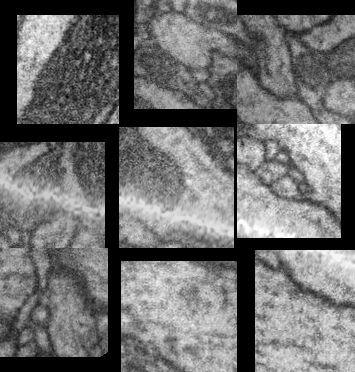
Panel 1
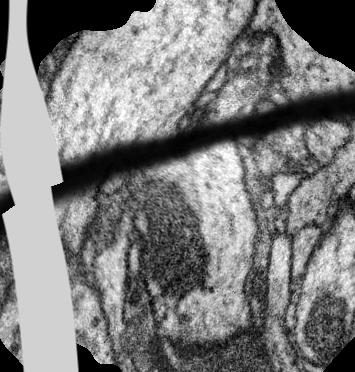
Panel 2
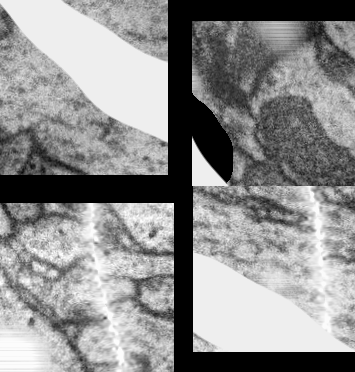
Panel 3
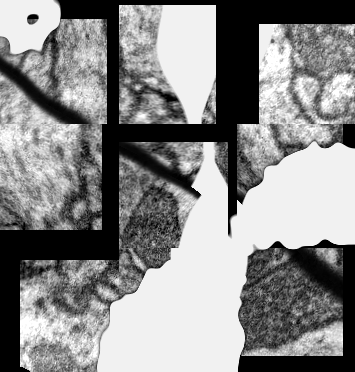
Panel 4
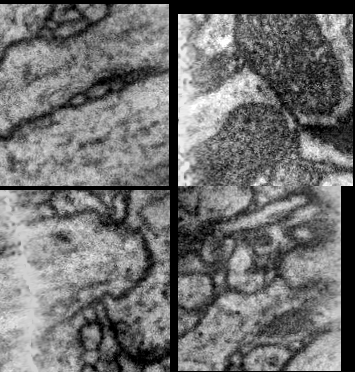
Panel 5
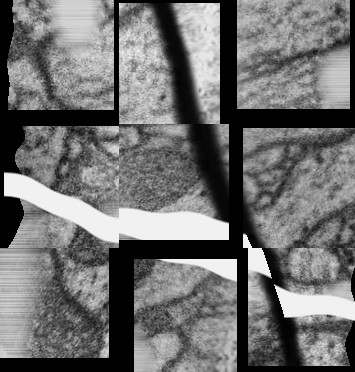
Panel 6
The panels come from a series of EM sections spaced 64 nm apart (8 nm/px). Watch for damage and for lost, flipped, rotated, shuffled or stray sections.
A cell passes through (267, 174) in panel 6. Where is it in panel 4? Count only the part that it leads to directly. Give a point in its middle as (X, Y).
(152, 102)

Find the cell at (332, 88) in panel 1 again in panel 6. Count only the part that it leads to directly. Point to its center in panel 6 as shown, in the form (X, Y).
(307, 259)

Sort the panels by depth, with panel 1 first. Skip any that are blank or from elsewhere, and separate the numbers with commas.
1, 4, 5, 6, 3, 2

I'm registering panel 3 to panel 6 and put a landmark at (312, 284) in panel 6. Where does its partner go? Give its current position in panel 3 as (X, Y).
(166, 273)

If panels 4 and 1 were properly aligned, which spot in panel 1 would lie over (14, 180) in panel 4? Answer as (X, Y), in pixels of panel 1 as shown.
(94, 282)

